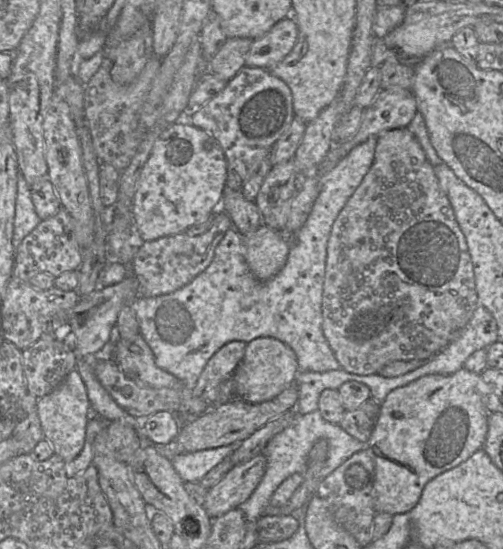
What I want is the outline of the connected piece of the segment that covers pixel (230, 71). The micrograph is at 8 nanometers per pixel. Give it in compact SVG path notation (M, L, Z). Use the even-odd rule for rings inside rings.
M231 38L207 61L207 70L216 77L229 81L246 65L246 55L254 40Z

